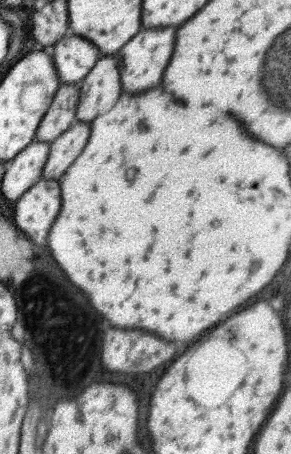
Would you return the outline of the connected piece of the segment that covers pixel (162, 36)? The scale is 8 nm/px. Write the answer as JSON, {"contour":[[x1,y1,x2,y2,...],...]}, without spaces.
{"contour":[[175,27,145,28,139,30,131,39,117,51,119,61,119,82,121,91,137,94,155,88,160,83,175,43]]}

